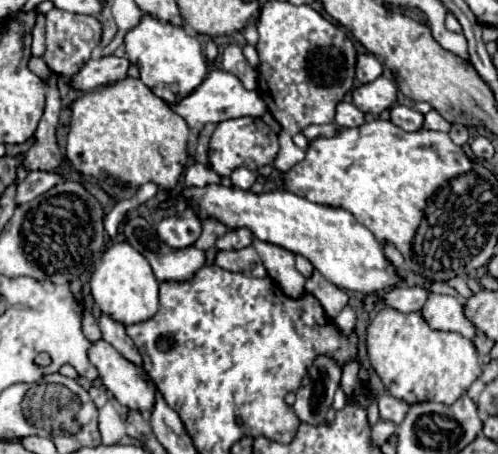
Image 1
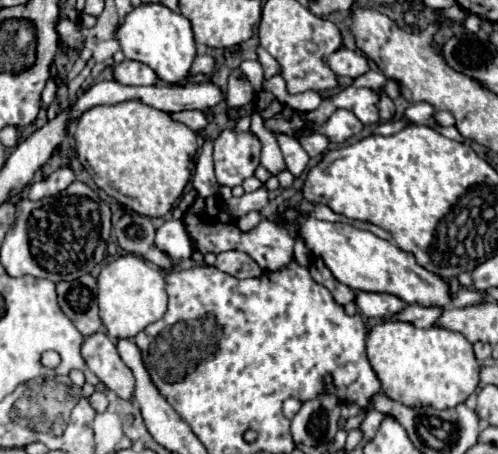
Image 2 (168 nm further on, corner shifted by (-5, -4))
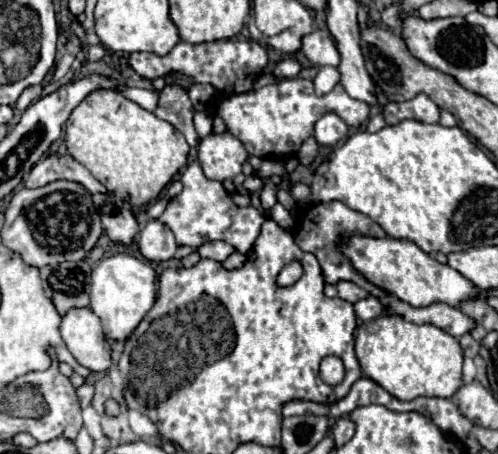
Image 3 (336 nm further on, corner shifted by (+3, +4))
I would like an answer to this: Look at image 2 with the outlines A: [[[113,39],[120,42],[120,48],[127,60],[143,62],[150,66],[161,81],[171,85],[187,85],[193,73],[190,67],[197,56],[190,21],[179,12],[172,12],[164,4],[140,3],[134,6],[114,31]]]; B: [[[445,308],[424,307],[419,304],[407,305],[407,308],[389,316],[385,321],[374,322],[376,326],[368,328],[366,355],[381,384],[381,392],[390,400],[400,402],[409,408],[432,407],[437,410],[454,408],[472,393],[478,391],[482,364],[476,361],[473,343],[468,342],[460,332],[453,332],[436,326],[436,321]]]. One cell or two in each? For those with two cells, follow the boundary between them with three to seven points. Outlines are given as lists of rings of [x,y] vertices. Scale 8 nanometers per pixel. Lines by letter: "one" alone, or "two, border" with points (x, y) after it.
A: one
B: two, border (389, 319), (407, 321), (417, 327), (434, 325)

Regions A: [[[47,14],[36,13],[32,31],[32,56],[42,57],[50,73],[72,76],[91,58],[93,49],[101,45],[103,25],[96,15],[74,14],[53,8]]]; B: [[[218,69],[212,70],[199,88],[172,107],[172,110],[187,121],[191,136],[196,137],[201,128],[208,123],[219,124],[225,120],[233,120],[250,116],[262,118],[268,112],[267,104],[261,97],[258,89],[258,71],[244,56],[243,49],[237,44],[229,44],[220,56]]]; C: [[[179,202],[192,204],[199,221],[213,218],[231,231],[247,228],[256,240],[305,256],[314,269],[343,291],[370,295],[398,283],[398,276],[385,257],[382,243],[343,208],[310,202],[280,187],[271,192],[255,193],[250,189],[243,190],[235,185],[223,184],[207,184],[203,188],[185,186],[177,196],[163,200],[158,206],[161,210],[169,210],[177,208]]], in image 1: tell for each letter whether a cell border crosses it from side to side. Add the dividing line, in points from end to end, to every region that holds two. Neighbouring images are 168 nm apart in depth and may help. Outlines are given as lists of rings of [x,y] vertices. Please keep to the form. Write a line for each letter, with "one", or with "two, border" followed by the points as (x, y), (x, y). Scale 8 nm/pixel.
A: two, border (46, 15), (44, 51), (41, 54), (42, 56)
B: two, border (219, 67), (235, 75), (246, 89), (256, 90)
C: one

